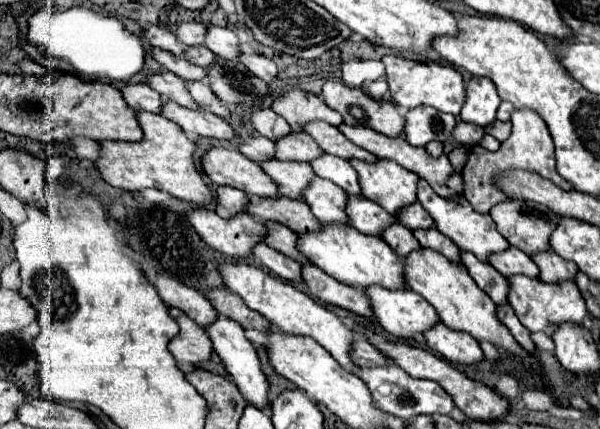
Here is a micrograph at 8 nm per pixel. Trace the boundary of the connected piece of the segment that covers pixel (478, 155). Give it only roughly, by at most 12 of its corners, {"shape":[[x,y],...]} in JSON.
{"shape":[[512,112],[512,134],[496,152],[472,146],[464,196],[486,214],[510,200],[492,178],[526,168],[570,190],[556,172],[546,122]]}

